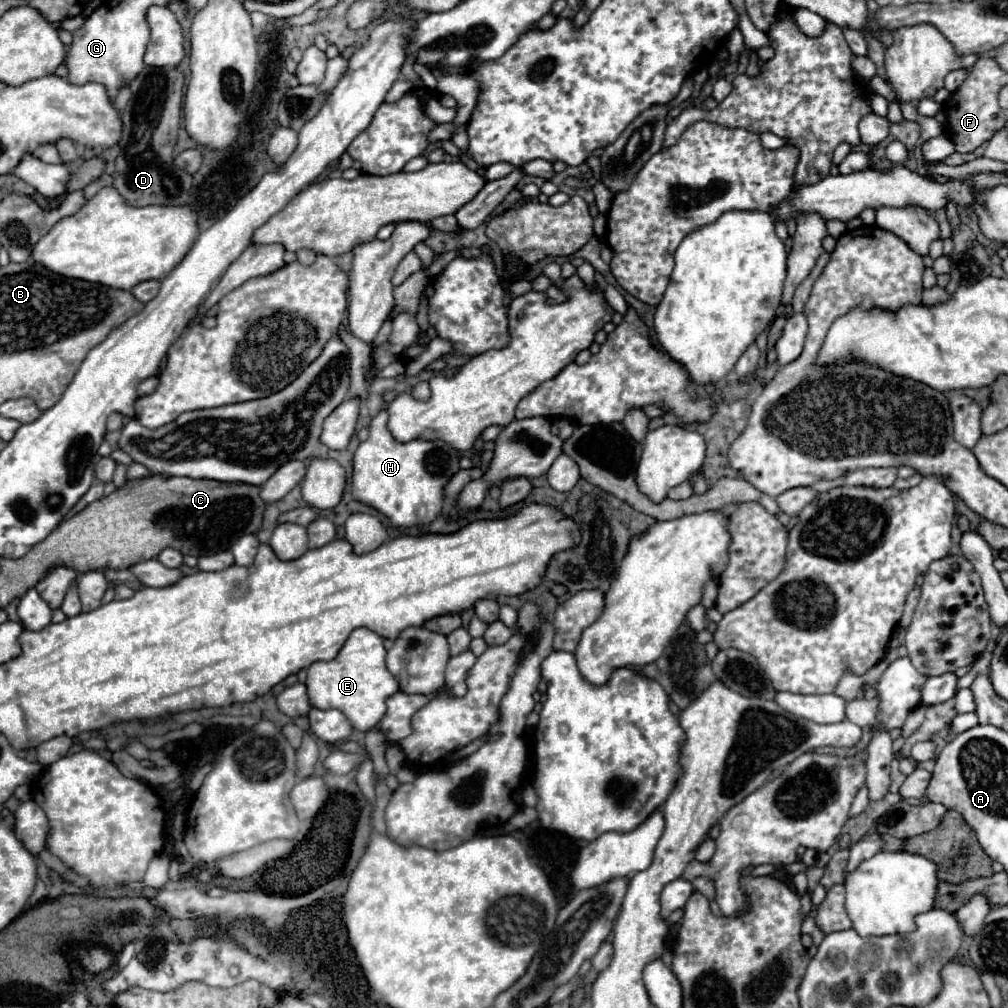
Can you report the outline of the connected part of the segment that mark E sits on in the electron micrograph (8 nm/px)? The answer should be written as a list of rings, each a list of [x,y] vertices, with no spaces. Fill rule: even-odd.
[[[367,627],[355,629],[345,641],[343,649],[333,661],[317,661],[307,669],[307,693],[309,701],[317,709],[339,709],[347,713],[353,729],[369,731],[385,715],[385,699],[399,691],[399,683],[393,679],[385,665],[383,637]]]

